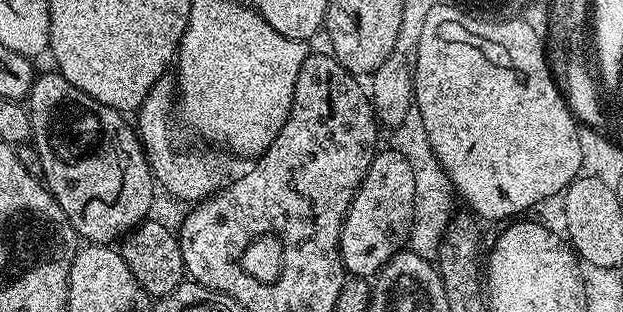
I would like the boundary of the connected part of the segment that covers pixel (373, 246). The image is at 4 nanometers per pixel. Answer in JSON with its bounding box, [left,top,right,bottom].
[341,155,412,277]

